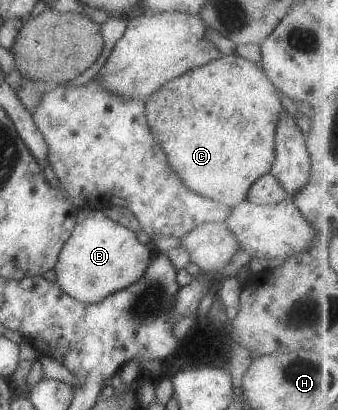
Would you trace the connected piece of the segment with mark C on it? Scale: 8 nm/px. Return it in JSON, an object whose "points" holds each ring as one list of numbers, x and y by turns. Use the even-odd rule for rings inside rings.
{"points":[[221,55,215,60,210,60,201,66,192,68,177,78,172,78,164,82,157,90,153,91,146,99,144,99,144,111,147,126,155,139,155,142,164,152,167,164,171,166,171,170,175,170,175,174,183,180,183,184,199,196,214,200,215,202,224,204,230,208,239,204,246,199,247,191,252,182,261,175,270,172,272,162,274,161,274,130,279,115,282,113,281,104,277,99,276,88,271,84,267,75,260,67,239,55]]}

